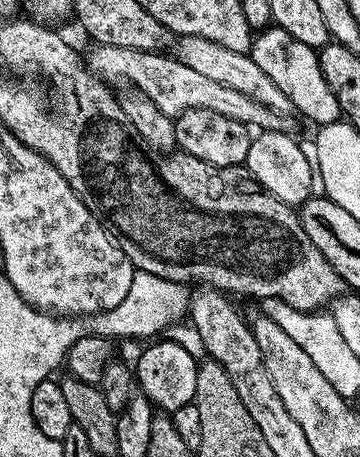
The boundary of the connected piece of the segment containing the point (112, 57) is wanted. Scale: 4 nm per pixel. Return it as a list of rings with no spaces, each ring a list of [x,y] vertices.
[[[94,45],[92,49],[93,51],[87,54],[87,65],[96,78],[106,84],[130,82],[133,85],[130,87],[136,93],[147,95],[155,108],[159,108],[159,112],[169,118],[176,119],[184,110],[210,110],[219,116],[244,122],[246,126],[258,131],[290,129],[290,119],[286,115],[276,114],[271,108],[251,100],[251,96],[243,96],[243,92],[235,92],[235,88],[229,88],[227,84],[219,84],[208,76],[194,72],[192,68],[187,68],[187,64],[168,53],[99,45]]]

